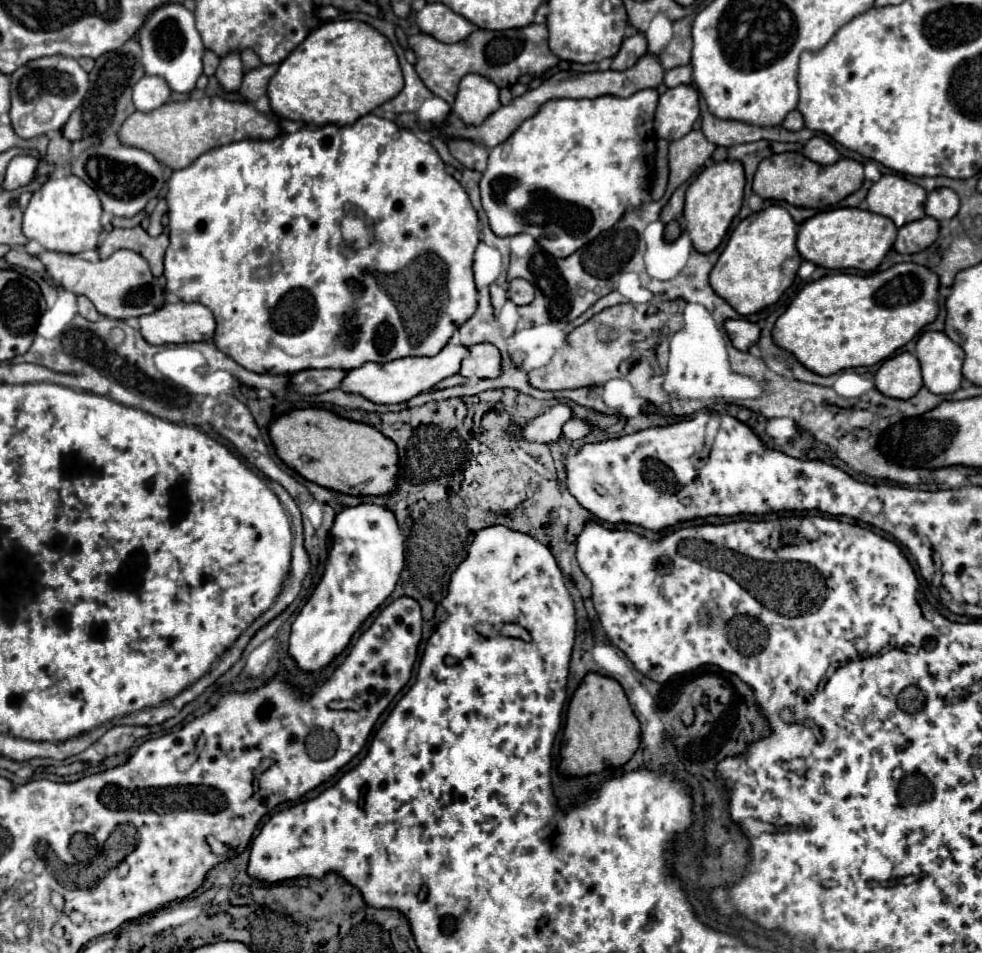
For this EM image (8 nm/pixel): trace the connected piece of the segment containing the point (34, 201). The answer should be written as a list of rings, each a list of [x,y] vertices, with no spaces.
[[[74,174],[62,178],[48,178],[32,194],[24,210],[22,232],[28,240],[36,240],[46,250],[78,254],[96,248],[98,236],[102,232],[100,216],[102,216],[102,204],[92,186],[86,186],[86,182],[82,182]]]

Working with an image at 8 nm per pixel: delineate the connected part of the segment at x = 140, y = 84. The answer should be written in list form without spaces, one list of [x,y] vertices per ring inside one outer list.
[[[144,76],[134,86],[134,106],[140,112],[156,110],[170,100],[170,94],[172,94],[172,90],[168,88],[164,78]]]

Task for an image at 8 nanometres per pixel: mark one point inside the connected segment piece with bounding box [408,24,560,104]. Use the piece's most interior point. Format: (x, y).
(502, 57)

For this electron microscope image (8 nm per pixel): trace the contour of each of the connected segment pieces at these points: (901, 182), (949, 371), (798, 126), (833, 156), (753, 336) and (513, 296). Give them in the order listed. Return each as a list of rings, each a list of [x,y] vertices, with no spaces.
[[[884,174],[872,184],[866,202],[870,212],[892,218],[898,228],[926,216],[926,190],[898,174]]]
[[[926,330],[916,342],[924,386],[934,394],[952,394],[962,382],[964,350],[944,332]]]
[[[794,110],[794,112],[790,112],[786,116],[786,120],[782,122],[782,126],[786,130],[802,130],[804,128],[804,118],[802,118],[802,114],[798,110]]]
[[[812,136],[804,144],[804,156],[810,158],[810,160],[814,160],[814,162],[818,162],[818,164],[822,164],[822,166],[834,164],[840,158],[838,150],[830,142],[826,142],[824,138],[820,138],[820,136]]]
[[[726,320],[724,322],[724,328],[732,340],[732,346],[738,348],[738,350],[748,350],[750,346],[756,344],[758,336],[760,336],[760,328],[750,322],[750,320]]]
[[[514,278],[508,282],[508,296],[514,304],[530,304],[534,300],[534,286],[524,278]]]

